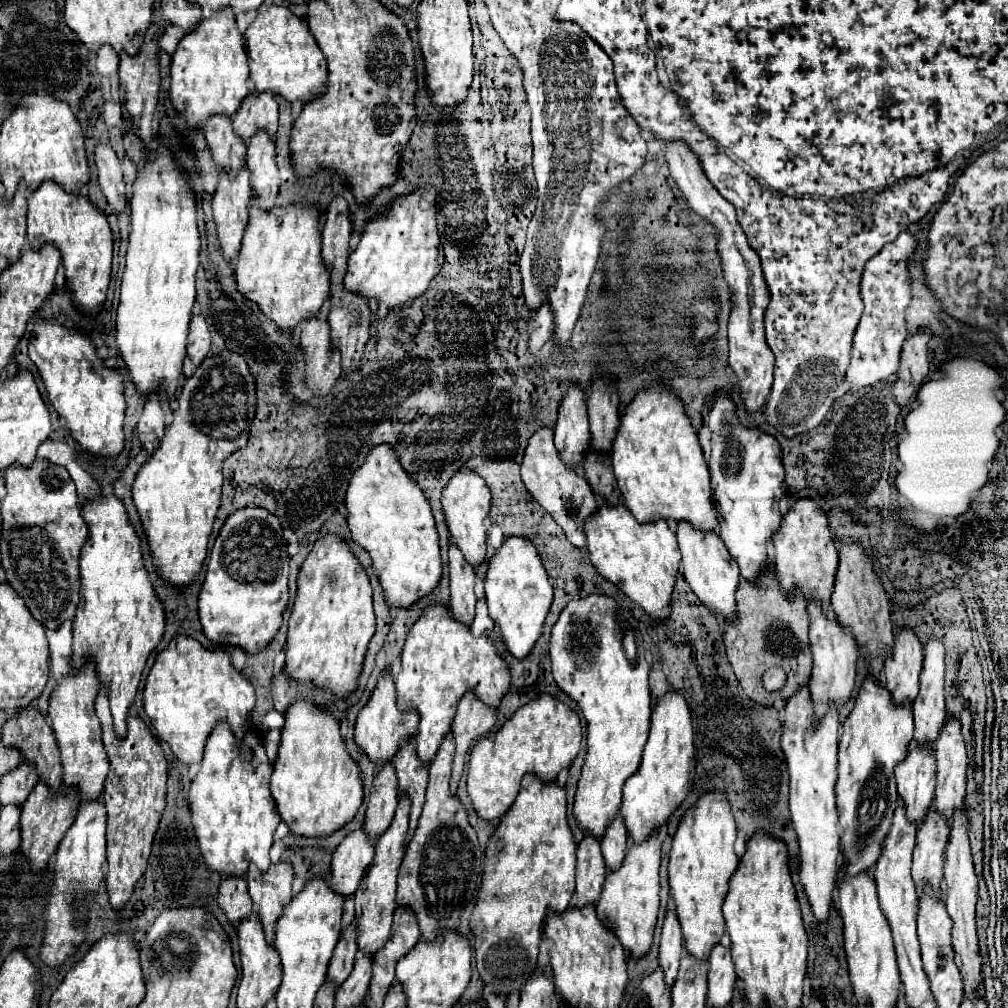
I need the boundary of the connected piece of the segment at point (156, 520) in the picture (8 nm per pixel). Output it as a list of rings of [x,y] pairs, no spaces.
[[[212,356],[204,360],[204,364],[196,368],[194,376],[182,386],[178,394],[178,408],[174,410],[174,422],[170,428],[166,428],[160,448],[152,456],[148,456],[146,464],[136,476],[132,500],[140,514],[152,562],[156,566],[158,576],[178,590],[188,588],[202,570],[202,564],[208,554],[208,538],[212,534],[212,524],[220,506],[222,462],[232,452],[246,446],[254,410],[256,384],[248,370],[248,364],[244,360],[230,360],[224,356]]]

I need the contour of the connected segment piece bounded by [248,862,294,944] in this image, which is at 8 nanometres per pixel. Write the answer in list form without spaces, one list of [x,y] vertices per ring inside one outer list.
[[[280,862],[270,866],[268,872],[248,872],[248,894],[254,902],[256,914],[262,922],[266,942],[272,944],[276,922],[284,912],[284,906],[292,900],[292,866],[288,862]]]

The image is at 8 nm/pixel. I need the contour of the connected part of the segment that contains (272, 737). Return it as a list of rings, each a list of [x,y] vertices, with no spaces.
[[[270,730],[266,736],[264,736],[264,748],[266,748],[266,754],[268,754],[268,760],[274,764],[276,756],[278,756],[278,746],[280,746],[280,730]]]

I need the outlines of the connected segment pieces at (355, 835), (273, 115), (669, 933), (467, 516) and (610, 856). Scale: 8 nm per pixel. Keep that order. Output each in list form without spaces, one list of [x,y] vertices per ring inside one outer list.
[[[356,830],[344,838],[332,856],[332,888],[348,898],[356,892],[366,868],[374,858],[374,844],[366,832]]]
[[[254,92],[252,98],[246,98],[240,112],[232,120],[234,132],[248,142],[258,130],[266,130],[274,138],[278,128],[278,104],[272,94]]]
[[[668,912],[664,926],[662,926],[662,938],[660,938],[660,968],[664,972],[664,982],[668,988],[674,986],[682,956],[682,932],[680,922],[676,920],[676,914]]]
[[[458,472],[448,482],[448,488],[442,492],[442,506],[446,514],[446,524],[450,530],[452,542],[460,548],[470,566],[480,566],[486,560],[486,530],[484,518],[490,512],[490,490],[482,476],[474,472]]]
[[[616,816],[612,820],[612,824],[608,826],[600,846],[602,846],[602,856],[604,856],[604,862],[606,862],[606,868],[618,870],[620,864],[624,862],[626,848],[628,848],[628,832],[626,832],[622,816]]]

